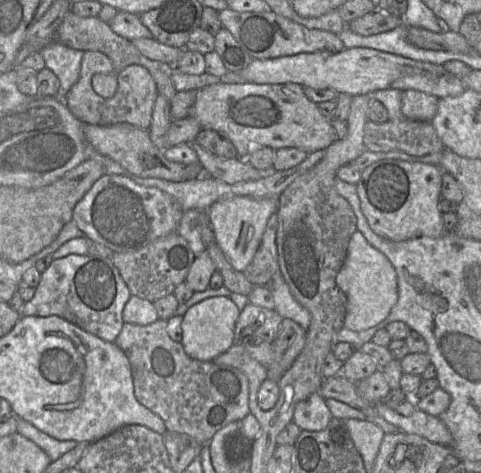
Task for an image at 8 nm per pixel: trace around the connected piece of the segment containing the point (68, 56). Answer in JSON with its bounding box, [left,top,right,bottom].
[39,41,85,96]

